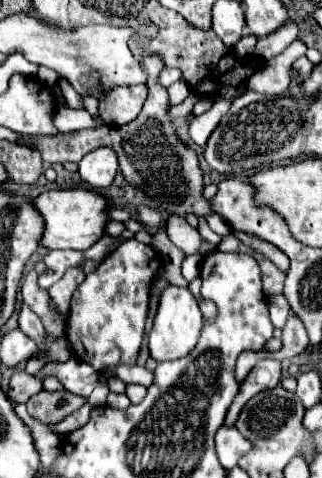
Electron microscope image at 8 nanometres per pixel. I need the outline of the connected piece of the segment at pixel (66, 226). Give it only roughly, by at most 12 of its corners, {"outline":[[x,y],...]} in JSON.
{"outline":[[49,190],[41,246],[87,250],[105,236],[109,200],[93,190]]}

